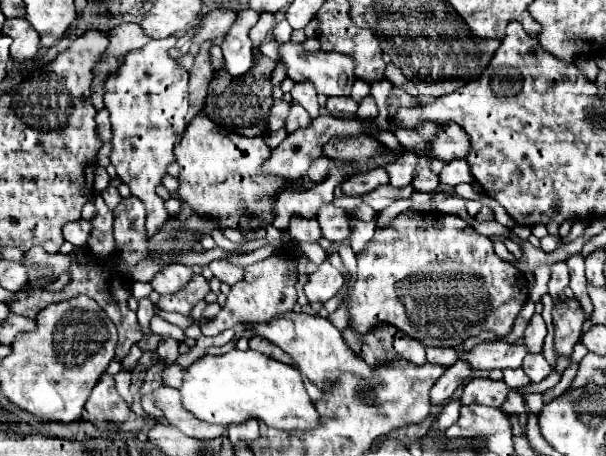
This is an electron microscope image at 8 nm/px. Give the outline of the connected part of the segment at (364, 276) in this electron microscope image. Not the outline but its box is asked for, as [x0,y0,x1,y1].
[348,210,526,348]

